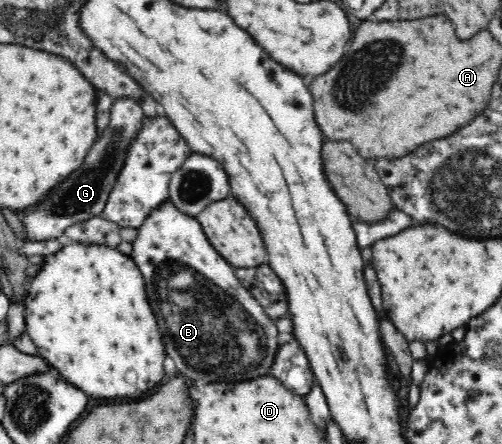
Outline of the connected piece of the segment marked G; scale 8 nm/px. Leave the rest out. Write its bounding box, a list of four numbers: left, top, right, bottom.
[16,98,143,242]

